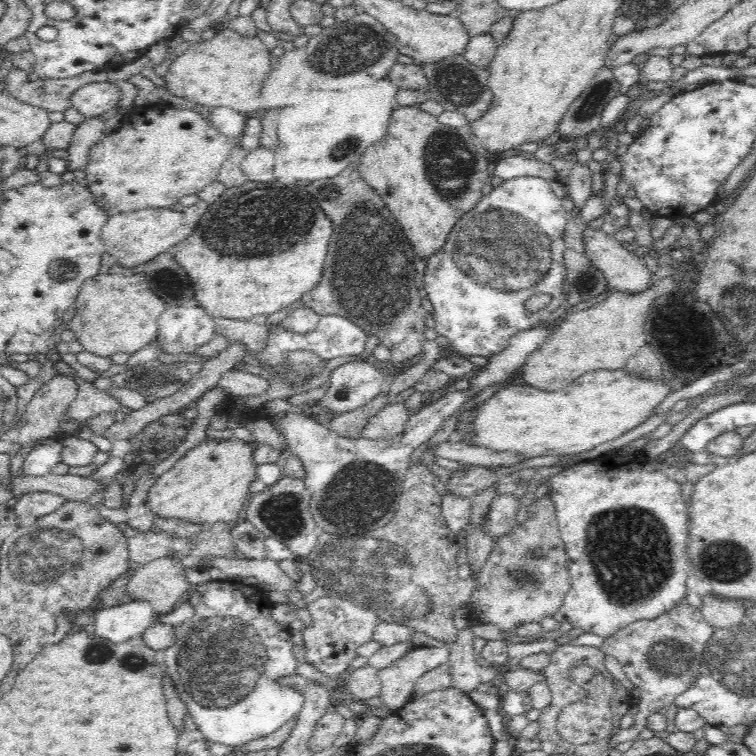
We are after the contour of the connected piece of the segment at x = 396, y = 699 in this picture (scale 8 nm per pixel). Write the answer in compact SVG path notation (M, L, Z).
M450 645L443 648L417 646L393 666L380 670L378 677L383 684L379 698L383 705L394 712L411 700L418 680L434 668L449 662Z

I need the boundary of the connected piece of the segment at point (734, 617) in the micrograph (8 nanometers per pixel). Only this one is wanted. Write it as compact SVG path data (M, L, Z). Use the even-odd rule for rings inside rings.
M712 593L701 596L701 599L701 613L714 631L732 628L742 622L744 606L738 600L721 598Z

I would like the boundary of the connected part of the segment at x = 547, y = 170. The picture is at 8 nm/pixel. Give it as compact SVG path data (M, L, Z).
M509 153L500 157L500 162L495 164L496 169L492 177L504 179L536 177L547 181L557 179L556 169L552 164L544 164L540 160L528 160L528 158L516 153Z

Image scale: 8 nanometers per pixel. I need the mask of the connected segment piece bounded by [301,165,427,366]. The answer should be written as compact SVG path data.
M351 165L334 178L310 182L308 192L332 221L333 234L330 237L321 282L311 292L304 294L301 299L303 306L321 316L334 314L355 322L369 336L377 336L391 350L391 360L395 364L406 366L414 362L423 354L422 345L426 342L424 322L427 312L422 307L419 289L424 288L423 276L427 261L415 256L413 246L404 235L402 227L376 191L362 179L358 166Z

